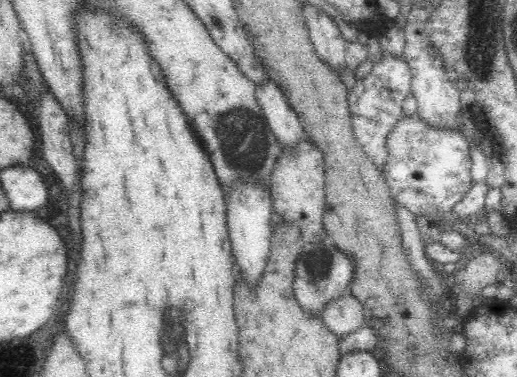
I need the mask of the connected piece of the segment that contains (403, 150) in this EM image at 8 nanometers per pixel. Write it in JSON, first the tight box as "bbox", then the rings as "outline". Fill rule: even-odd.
{"bbox":[383,114,473,219],"outline":[[[418,114],[414,116],[402,115],[396,122],[392,132],[386,136],[386,151],[388,158],[383,164],[383,177],[388,185],[391,197],[395,203],[400,203],[414,216],[422,216],[428,219],[443,216],[449,212],[473,185],[470,175],[470,148],[461,132],[449,130],[449,128],[433,128],[427,122],[423,122]]]}

